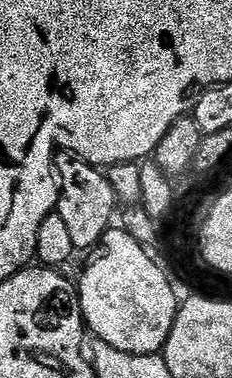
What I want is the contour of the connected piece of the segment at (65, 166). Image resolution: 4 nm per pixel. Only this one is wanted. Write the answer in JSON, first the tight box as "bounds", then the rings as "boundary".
{"bounds":[53,152,120,250],"boundary":[[[59,152],[54,158],[53,166],[60,182],[56,211],[68,227],[75,250],[93,250],[115,224],[114,208],[119,208],[120,205],[116,191],[112,191],[112,183],[108,183],[105,172],[99,166],[91,165],[75,153]]]}

